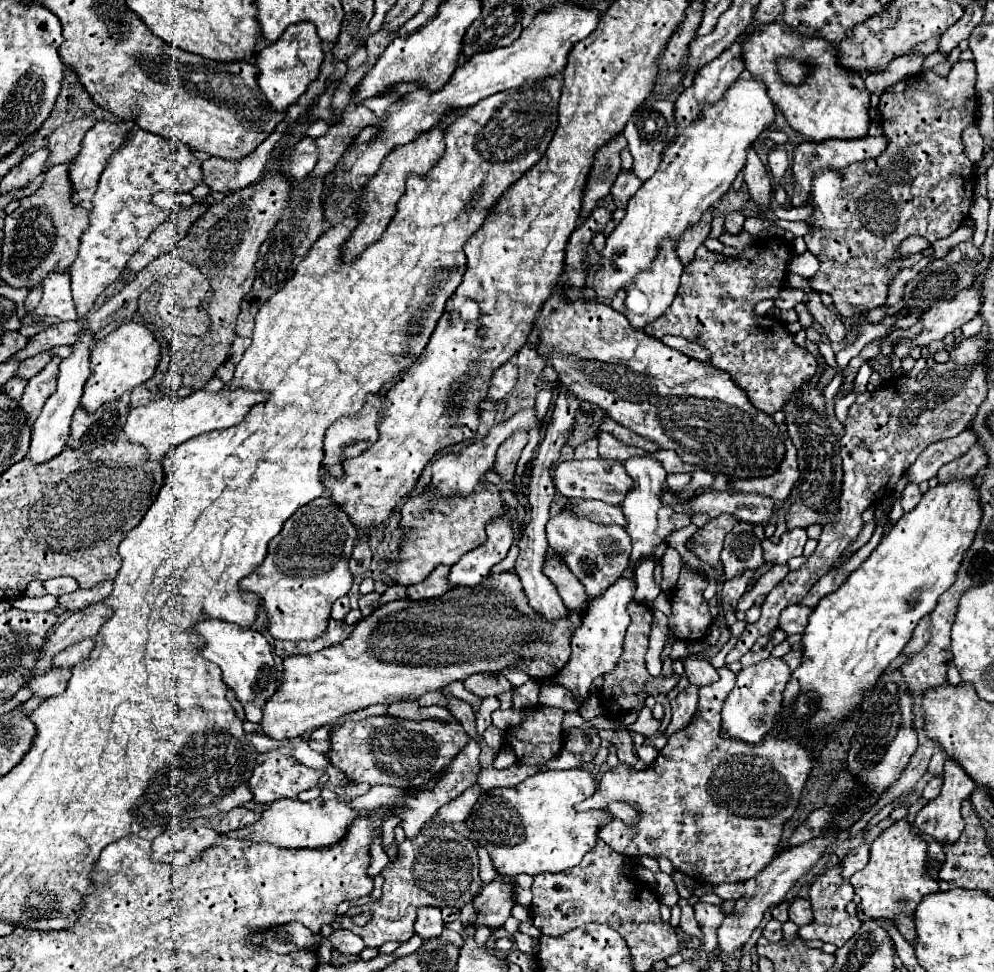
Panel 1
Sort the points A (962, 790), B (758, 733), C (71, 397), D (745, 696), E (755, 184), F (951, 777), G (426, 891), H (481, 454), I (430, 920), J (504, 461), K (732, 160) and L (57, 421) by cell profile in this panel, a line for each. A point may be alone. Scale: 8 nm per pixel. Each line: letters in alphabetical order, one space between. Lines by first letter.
A F
B D
C L
E
G
H
I
J
K

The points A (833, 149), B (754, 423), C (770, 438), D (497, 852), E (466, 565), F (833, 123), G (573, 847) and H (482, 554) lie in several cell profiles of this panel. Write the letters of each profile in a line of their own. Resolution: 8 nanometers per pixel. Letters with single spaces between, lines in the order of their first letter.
A
B C
D G
E H
F

